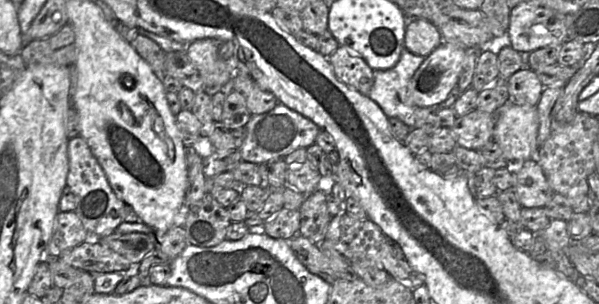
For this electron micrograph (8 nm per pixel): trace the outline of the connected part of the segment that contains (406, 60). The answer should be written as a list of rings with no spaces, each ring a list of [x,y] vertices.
[[[405,47],[400,54],[398,62],[390,69],[373,70],[374,83],[368,93],[368,97],[373,100],[382,109],[388,118],[397,118],[411,129],[420,128],[424,120],[432,113],[436,113],[444,108],[450,108],[457,100],[457,85],[453,88],[448,98],[431,107],[419,107],[412,103],[408,92],[408,86],[411,78],[419,68],[425,57],[413,54]]]

